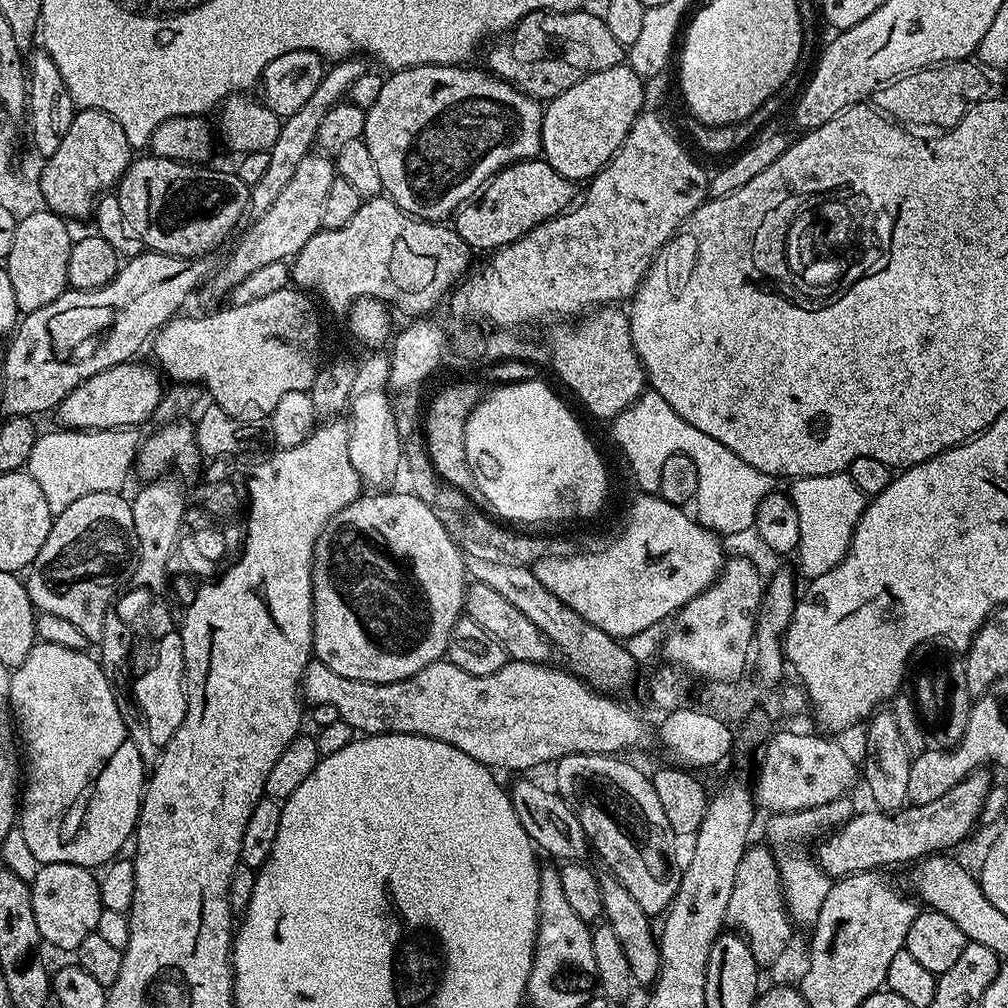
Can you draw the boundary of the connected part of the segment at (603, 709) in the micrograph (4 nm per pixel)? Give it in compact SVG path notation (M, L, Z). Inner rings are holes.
M441 658L418 670L418 674L410 674L410 678L402 678L389 684L375 684L342 678L342 674L334 674L330 666L313 659L304 671L302 696L309 705L338 706L340 719L345 720L357 733L381 736L387 732L397 732L434 738L462 750L462 754L470 754L470 758L474 758L479 764L493 770L509 768L516 772L512 774L527 773L524 772L527 768L536 768L539 764L551 765L570 754L624 754L627 748L636 748L647 738L648 732L644 729L643 722L626 705L612 700L616 698L611 695L589 688L580 677L573 676L563 667L548 667L552 666L509 659L502 670L494 670L494 674L475 676L466 674L466 670L458 670L458 666L454 666L447 658Z

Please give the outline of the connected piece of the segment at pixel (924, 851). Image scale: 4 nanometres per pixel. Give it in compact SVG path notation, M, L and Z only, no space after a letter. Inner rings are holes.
M984 770L969 772L962 782L958 782L958 786L954 786L954 790L942 794L942 798L938 798L934 802L908 806L898 812L857 811L848 817L845 824L841 824L839 828L835 829L829 835L832 837L814 853L816 863L819 864L821 871L825 872L827 876L839 878L853 876L856 872L884 870L887 864L909 863L908 865L911 865L913 862L919 862L933 854L943 853L948 850L944 848L952 848L970 835L972 827L976 824L976 819L978 821L981 819L988 792L994 786L994 780L991 780L986 773L987 771Z

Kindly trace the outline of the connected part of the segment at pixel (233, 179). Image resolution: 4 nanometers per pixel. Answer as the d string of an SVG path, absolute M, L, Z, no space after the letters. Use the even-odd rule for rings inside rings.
M140 154L133 159L118 185L122 214L138 230L145 249L171 256L207 257L215 248L224 244L224 239L240 224L240 219L250 208L250 188L231 171L215 172L196 162L171 160L155 154Z

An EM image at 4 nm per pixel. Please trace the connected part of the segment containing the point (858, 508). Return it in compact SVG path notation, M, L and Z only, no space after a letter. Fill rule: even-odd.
M847 471L821 476L801 476L791 481L790 495L798 510L798 546L794 559L800 563L799 575L805 581L834 570L848 556L854 530L864 513L866 497L849 478Z

